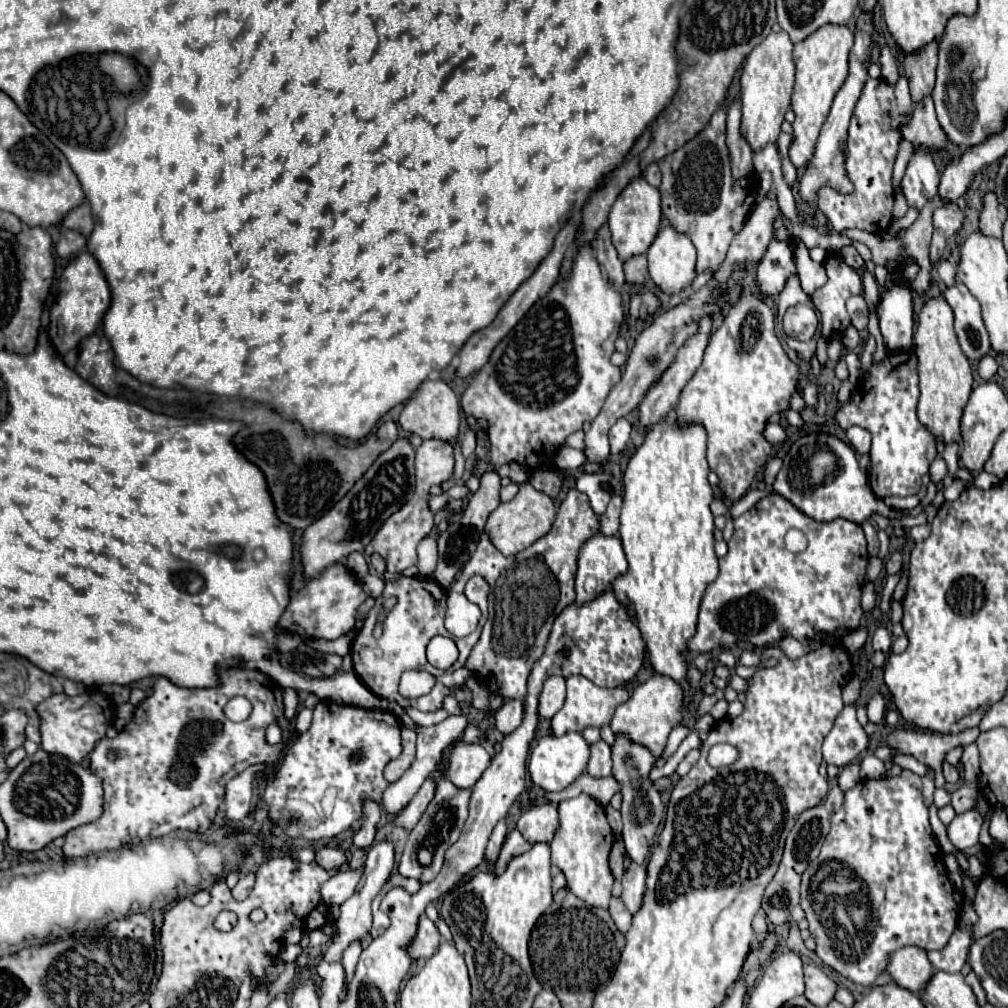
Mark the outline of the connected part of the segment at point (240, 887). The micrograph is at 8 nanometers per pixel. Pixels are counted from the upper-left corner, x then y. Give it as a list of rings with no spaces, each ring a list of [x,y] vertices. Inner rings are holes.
[[[247,873],[247,875],[243,875],[241,879],[239,879],[239,883],[231,889],[231,893],[233,893],[233,897],[237,899],[237,901],[243,901],[249,893],[251,893],[251,887],[253,887],[253,883],[255,883],[255,875],[253,873]]]

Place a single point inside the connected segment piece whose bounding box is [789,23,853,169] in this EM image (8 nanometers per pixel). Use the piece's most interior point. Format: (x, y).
(822, 59)

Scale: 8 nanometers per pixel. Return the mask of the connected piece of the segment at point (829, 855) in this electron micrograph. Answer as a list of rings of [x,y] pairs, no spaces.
[[[903,771],[899,777],[879,777],[879,779],[861,779],[853,789],[845,791],[845,801],[841,809],[831,817],[831,831],[825,837],[825,843],[821,847],[821,853],[815,861],[809,863],[807,871],[803,873],[803,883],[801,883],[801,907],[805,911],[805,917],[809,921],[809,931],[817,943],[817,955],[819,959],[833,967],[837,973],[843,977],[859,983],[859,985],[871,985],[875,977],[885,971],[887,965],[887,955],[891,951],[897,951],[899,947],[905,945],[917,945],[925,951],[933,949],[943,949],[947,945],[947,939],[957,927],[957,917],[961,913],[961,893],[949,883],[947,879],[947,869],[943,865],[943,855],[933,839],[933,831],[929,825],[929,811],[923,803],[921,795],[921,777],[915,775],[913,771]]]

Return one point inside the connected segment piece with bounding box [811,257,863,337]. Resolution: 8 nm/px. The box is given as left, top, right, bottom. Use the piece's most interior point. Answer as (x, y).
(829, 301)

